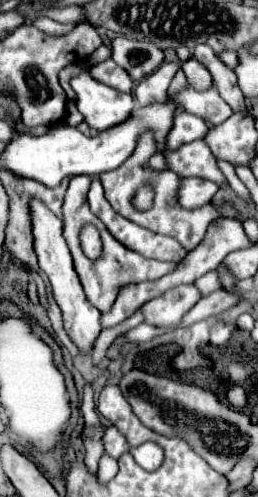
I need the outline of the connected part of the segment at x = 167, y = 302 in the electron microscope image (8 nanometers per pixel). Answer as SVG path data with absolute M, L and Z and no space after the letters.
M178 285L166 291L166 295L158 299L150 299L140 307L144 315L144 323L160 329L176 327L180 325L182 317L198 303L200 297L202 295L196 285Z

